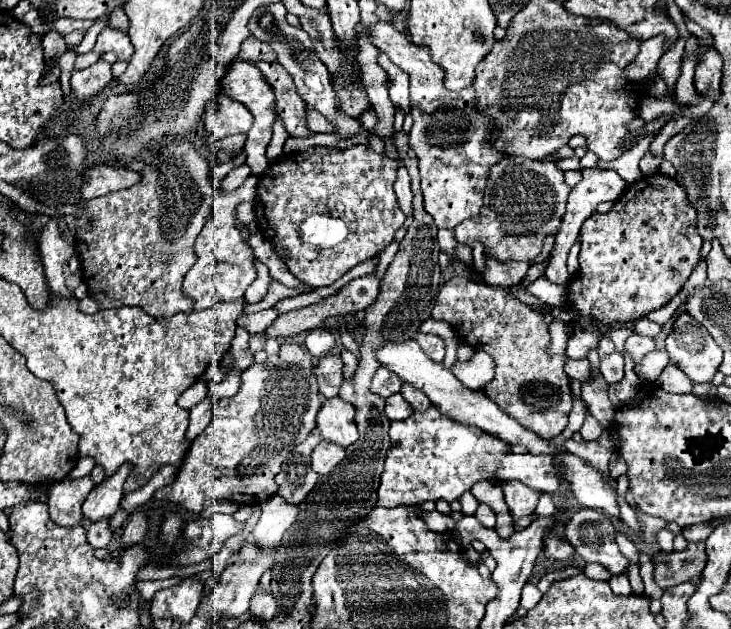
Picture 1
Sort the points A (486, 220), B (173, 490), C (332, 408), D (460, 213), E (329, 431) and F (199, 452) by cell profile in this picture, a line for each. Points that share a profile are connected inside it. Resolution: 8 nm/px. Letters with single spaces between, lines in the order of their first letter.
A
B F
C E
D

